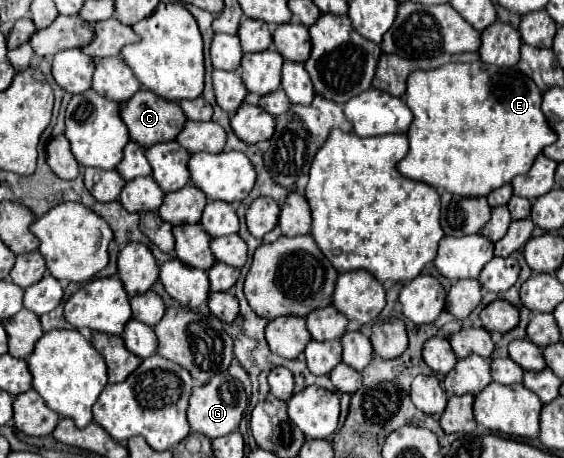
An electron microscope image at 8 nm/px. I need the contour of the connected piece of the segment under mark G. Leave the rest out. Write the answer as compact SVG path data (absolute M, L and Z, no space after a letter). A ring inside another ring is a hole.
M217 373L217 377L213 377L207 385L193 389L191 399L189 399L187 419L189 419L191 431L203 433L209 439L217 439L217 437L229 435L231 431L235 431L239 427L245 407L247 407L247 395L245 395L243 385L237 379L233 379L231 375Z

